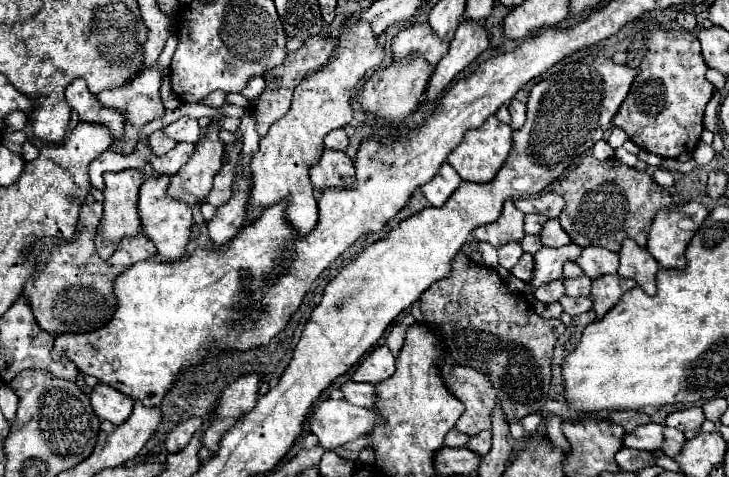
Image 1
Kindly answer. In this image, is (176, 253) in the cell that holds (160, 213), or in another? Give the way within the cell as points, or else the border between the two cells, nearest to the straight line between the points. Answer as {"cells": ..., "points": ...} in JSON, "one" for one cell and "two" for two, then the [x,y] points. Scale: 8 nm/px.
{"cells":"one","points":[[170,211],[175,252]]}

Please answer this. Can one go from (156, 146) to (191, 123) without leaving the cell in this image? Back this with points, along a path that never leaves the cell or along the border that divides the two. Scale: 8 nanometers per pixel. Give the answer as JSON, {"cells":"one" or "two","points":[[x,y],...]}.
{"cells":"two","points":[[163,130],[168,136],[170,136],[170,138],[173,138],[177,143]]}

